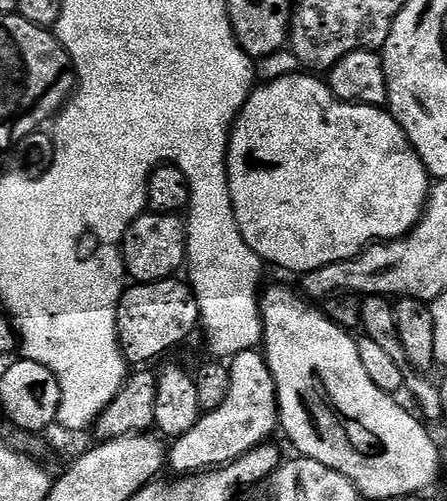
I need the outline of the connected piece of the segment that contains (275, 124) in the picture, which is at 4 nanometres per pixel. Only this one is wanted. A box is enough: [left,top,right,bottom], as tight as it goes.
[227,72,429,276]

